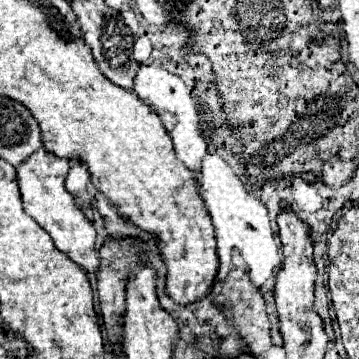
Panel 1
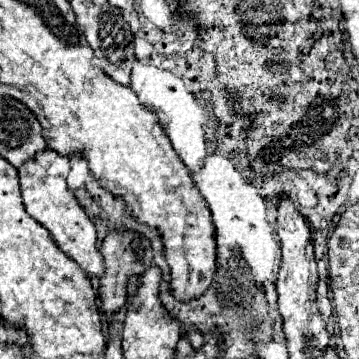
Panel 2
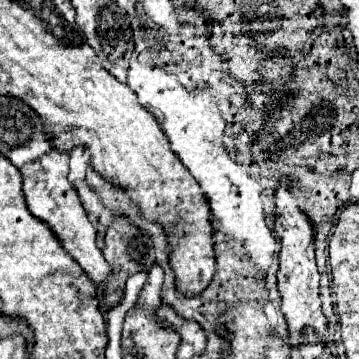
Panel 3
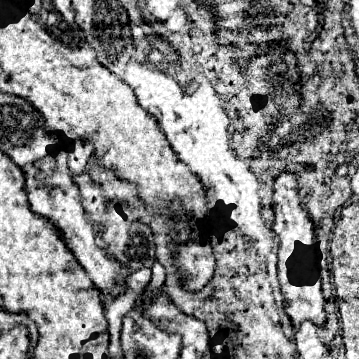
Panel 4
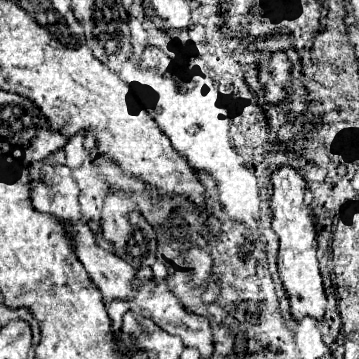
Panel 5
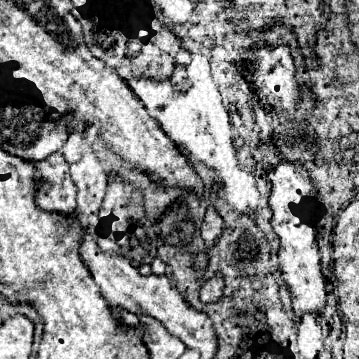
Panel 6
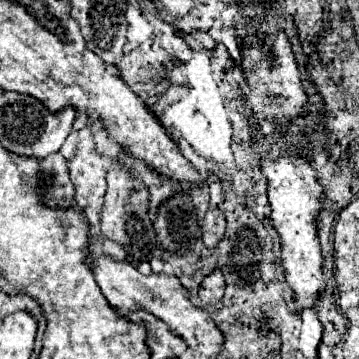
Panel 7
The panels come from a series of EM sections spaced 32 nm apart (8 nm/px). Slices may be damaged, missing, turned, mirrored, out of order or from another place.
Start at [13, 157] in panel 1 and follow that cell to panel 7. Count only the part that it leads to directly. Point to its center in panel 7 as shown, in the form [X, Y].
[25, 127]

